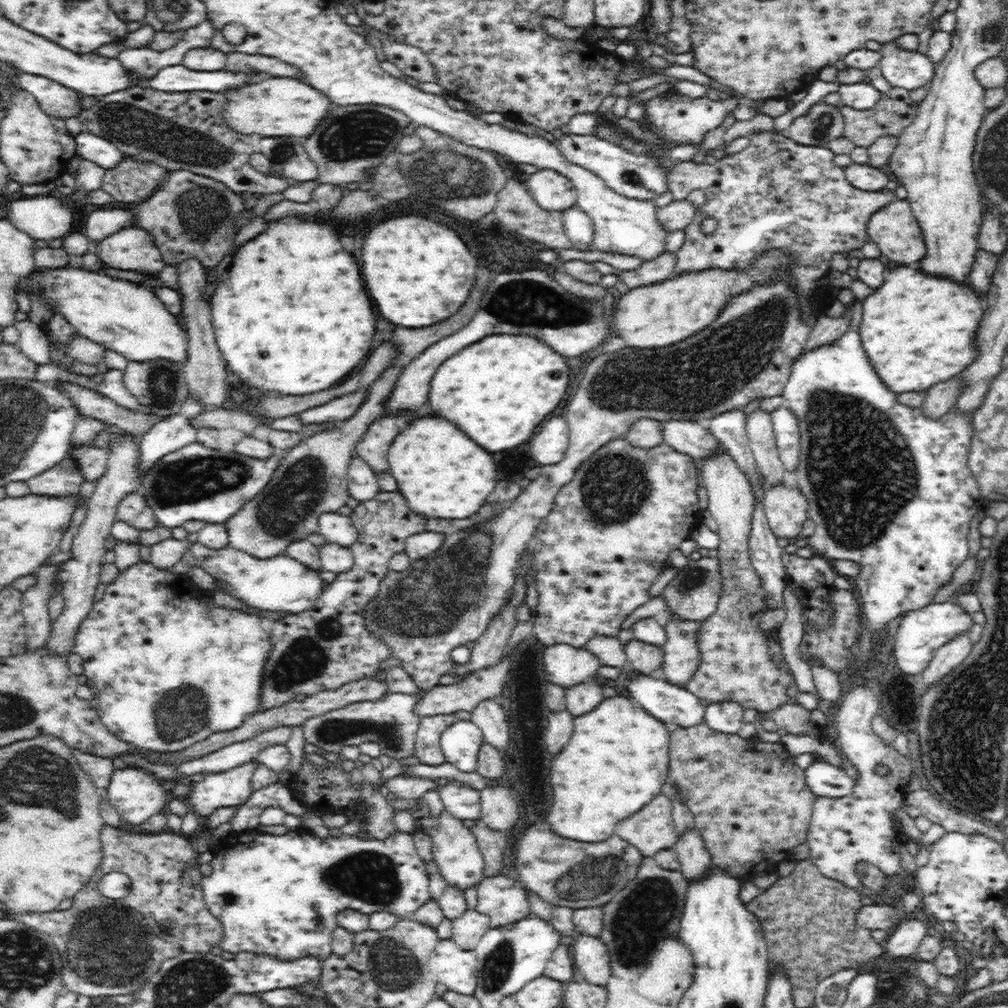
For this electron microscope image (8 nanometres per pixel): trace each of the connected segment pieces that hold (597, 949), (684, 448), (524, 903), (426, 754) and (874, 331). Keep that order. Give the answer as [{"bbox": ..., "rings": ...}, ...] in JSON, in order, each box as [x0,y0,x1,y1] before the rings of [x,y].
[{"bbox":[570,935,612,986],"rings":[[[578,935],[570,949],[573,963],[582,972],[585,981],[596,986],[605,986],[612,971],[608,949],[599,937]]]},{"bbox":[660,419,723,461],"rings":[[[692,419],[662,420],[660,425],[664,443],[697,461],[714,456],[714,452],[723,446],[710,429]]]},{"bbox":[475,873,532,928],"rings":[[[504,873],[484,877],[478,883],[475,909],[489,916],[491,928],[532,916],[527,891],[512,875]]]},{"bbox":[415,714,456,766],"rings":[[[438,714],[420,717],[420,728],[416,732],[415,761],[429,766],[447,763],[439,740],[442,734],[456,722],[456,714]]]},{"bbox":[859,265,986,395],"rings":[[[900,265],[897,268],[890,269],[886,272],[885,282],[880,286],[880,288],[875,289],[875,291],[866,296],[862,301],[863,305],[863,318],[859,325],[859,334],[861,338],[862,346],[870,359],[870,364],[875,368],[878,377],[886,384],[886,387],[890,391],[896,393],[897,395],[902,394],[903,392],[918,392],[918,391],[927,391],[934,384],[939,384],[940,382],[946,382],[950,378],[960,376],[960,374],[967,370],[976,360],[978,356],[978,349],[976,349],[976,332],[978,332],[978,324],[982,321],[984,312],[986,310],[986,301],[983,296],[976,294],[970,286],[966,284],[958,284],[954,280],[949,280],[948,278],[938,278],[938,276],[929,276],[926,272],[923,272],[916,265]]]}]

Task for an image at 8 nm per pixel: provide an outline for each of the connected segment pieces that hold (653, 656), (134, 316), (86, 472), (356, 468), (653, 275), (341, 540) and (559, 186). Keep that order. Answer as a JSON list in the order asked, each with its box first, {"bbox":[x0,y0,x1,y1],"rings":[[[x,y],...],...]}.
[{"bbox":[624,639,664,674],"rings":[[[632,639],[624,644],[627,665],[644,674],[652,674],[663,663],[664,651],[661,647]]]},{"bbox":[16,268,188,364],"rings":[[[58,268],[50,271],[34,270],[28,277],[17,283],[16,293],[23,290],[28,294],[35,291],[42,294],[50,305],[53,314],[58,312],[76,332],[85,338],[101,344],[107,350],[119,352],[129,361],[148,362],[148,360],[171,360],[176,364],[186,362],[188,356],[188,335],[181,318],[171,314],[160,298],[144,285],[134,284],[124,280],[114,280],[99,272],[80,268]]]},{"bbox":[69,446,108,481],"rings":[[[75,446],[69,448],[69,456],[82,473],[86,481],[96,481],[104,474],[108,466],[108,450],[92,446]]]},{"bbox":[347,456,382,502],"rings":[[[354,456],[347,472],[349,496],[359,502],[372,500],[382,490],[379,487],[377,473],[362,458]]]},{"bbox":[619,252,677,290],"rings":[[[664,252],[655,260],[644,261],[644,264],[636,270],[622,271],[619,276],[619,283],[626,285],[630,290],[640,286],[650,286],[658,282],[664,282],[675,277],[677,266],[677,254]]]},{"bbox":[317,513,357,547],"rings":[[[337,513],[320,514],[317,520],[319,533],[327,542],[349,547],[356,542],[357,532],[354,523],[348,516]]]},{"bbox":[523,168,577,215],"rings":[[[549,168],[538,169],[523,183],[544,210],[561,215],[564,210],[577,204],[577,190],[573,187],[572,181]]]}]

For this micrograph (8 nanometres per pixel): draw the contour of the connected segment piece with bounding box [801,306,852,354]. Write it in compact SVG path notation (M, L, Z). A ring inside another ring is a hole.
M847 306L845 314L841 318L831 318L822 314L808 335L807 343L801 350L801 354L838 340L848 330L851 319L852 306Z

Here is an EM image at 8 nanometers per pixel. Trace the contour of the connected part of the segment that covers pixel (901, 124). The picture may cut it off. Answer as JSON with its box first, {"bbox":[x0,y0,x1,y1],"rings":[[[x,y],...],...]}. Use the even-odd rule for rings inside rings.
{"bbox":[839,87,919,148],"rings":[[[892,87],[888,92],[881,93],[878,102],[869,109],[855,109],[839,103],[840,115],[844,117],[843,136],[849,138],[856,146],[868,148],[877,138],[884,135],[900,136],[905,128],[912,122],[918,112],[919,103],[911,99],[910,91],[905,88]]]}

